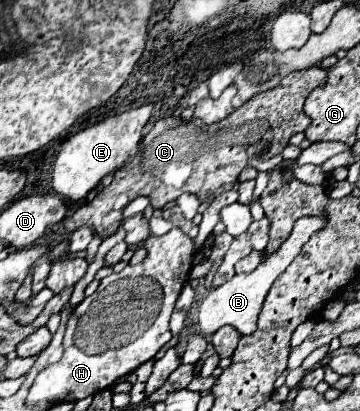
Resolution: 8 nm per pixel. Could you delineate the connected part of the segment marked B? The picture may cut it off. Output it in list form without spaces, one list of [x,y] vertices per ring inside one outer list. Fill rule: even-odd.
[[[302,217],[294,223],[294,229],[290,233],[290,237],[280,245],[280,249],[276,253],[272,253],[266,261],[262,261],[252,273],[244,273],[244,275],[234,275],[232,281],[220,285],[218,289],[212,289],[200,309],[198,309],[198,321],[196,321],[196,331],[204,337],[214,335],[220,327],[224,325],[232,325],[240,335],[250,335],[256,331],[256,321],[258,321],[258,313],[262,309],[262,303],[274,283],[274,279],[286,271],[286,267],[294,261],[294,257],[300,253],[302,245],[310,239],[312,233],[316,233],[318,229],[324,227],[324,217]]]

